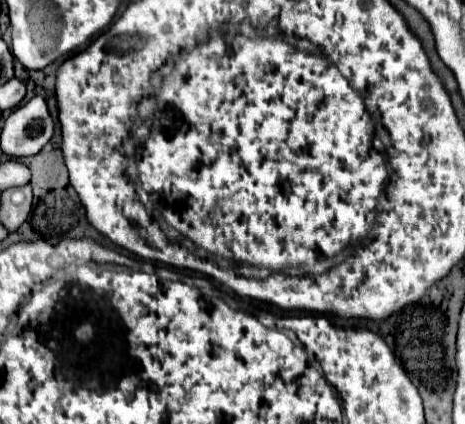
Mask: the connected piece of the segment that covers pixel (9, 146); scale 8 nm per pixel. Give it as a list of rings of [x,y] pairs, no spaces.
[[[33,97],[31,101],[19,105],[5,119],[1,131],[1,149],[9,157],[21,159],[39,153],[53,137],[55,121],[43,97]]]

